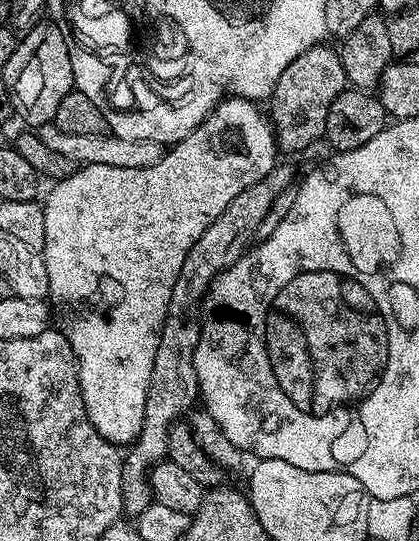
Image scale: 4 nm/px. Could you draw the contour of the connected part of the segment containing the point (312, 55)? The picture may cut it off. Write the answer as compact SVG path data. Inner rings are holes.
M326 45L313 46L308 48L308 52L296 56L296 60L292 60L292 64L288 64L288 68L284 68L284 72L280 72L280 80L276 80L274 90L268 95L268 103L270 102L268 118L272 123L277 149L281 153L282 150L286 154L294 154L297 150L306 150L317 138L321 139L326 132L328 108L332 108L332 100L336 100L336 96L340 96L340 92L347 89L348 83L342 55L335 47L333 50L332 47Z

